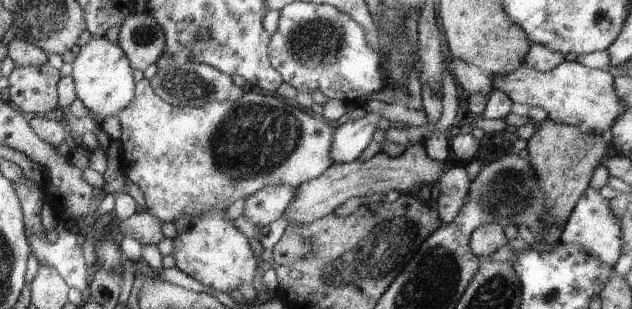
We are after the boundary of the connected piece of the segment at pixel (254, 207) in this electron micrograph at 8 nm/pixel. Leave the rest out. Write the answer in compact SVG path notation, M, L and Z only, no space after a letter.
M285 184L265 186L246 198L242 215L259 228L269 225L284 214L295 192L296 188Z

